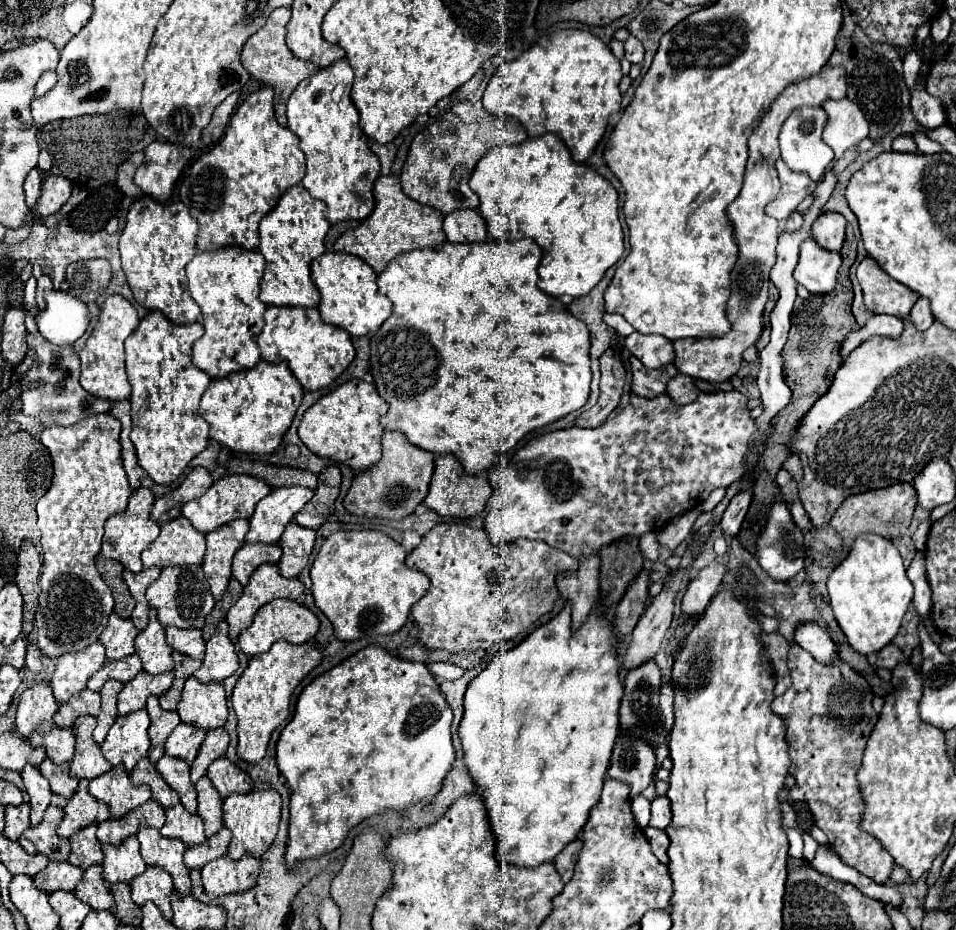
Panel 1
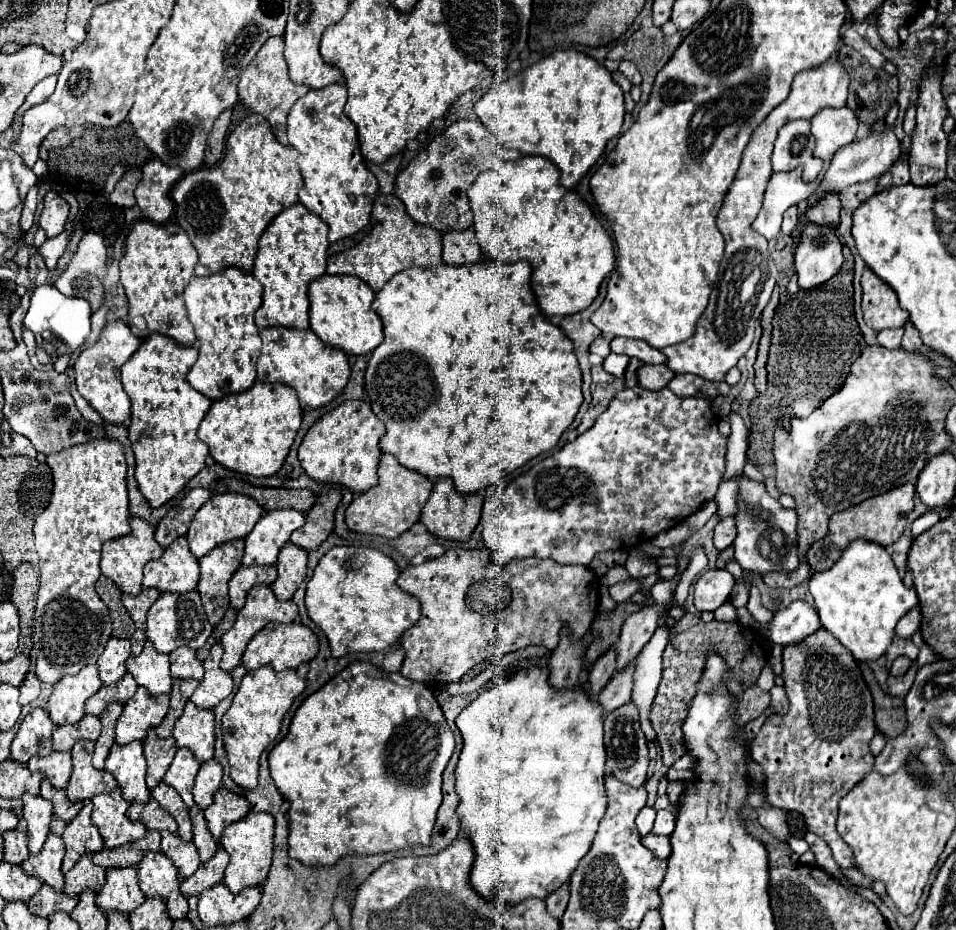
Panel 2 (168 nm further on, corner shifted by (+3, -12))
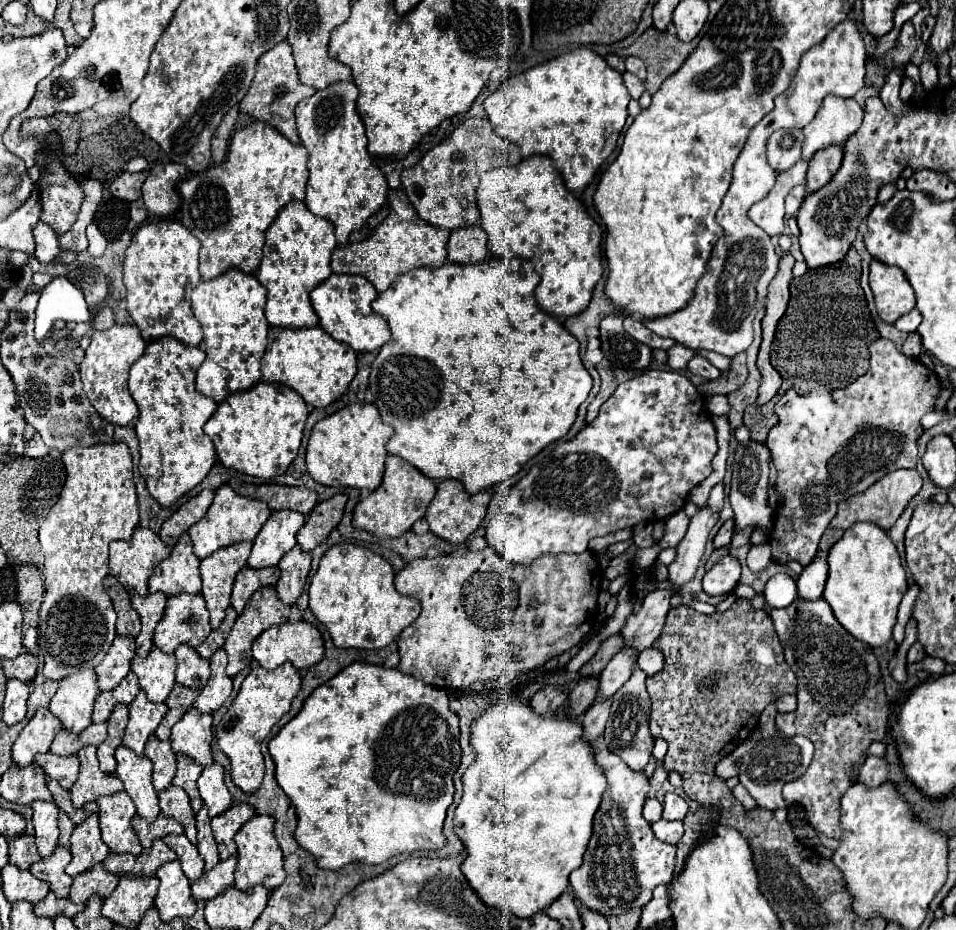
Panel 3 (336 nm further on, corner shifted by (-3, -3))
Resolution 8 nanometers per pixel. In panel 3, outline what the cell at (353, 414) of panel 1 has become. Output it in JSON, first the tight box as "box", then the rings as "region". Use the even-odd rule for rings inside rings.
{"box":[306,402,392,490],"region":[[[354,402],[324,420],[310,434],[306,450],[306,468],[314,480],[324,486],[350,486],[358,490],[374,490],[384,476],[384,460],[388,456],[386,442],[392,436],[392,426],[384,424],[374,404]]]}

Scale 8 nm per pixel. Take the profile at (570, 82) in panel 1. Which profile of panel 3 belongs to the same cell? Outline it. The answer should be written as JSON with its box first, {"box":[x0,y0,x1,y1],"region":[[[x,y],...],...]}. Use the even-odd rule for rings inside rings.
{"box":[484,48,630,192],"region":[[[576,48],[570,52],[564,52],[544,64],[538,64],[522,74],[510,76],[504,80],[486,100],[484,100],[484,110],[488,114],[488,120],[492,122],[494,130],[516,144],[522,152],[522,158],[528,158],[532,154],[544,154],[550,156],[556,164],[558,170],[562,172],[566,188],[570,192],[580,192],[584,190],[600,164],[612,154],[616,148],[618,136],[624,128],[626,116],[628,116],[628,102],[630,94],[626,86],[622,84],[622,74],[606,64],[606,60],[596,54],[590,48]]]}

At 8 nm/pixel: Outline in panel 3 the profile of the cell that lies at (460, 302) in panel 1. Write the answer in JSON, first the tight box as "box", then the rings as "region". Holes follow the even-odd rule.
{"box":[370,258,592,492],"region":[[[488,258],[478,264],[454,264],[446,262],[440,268],[412,268],[404,274],[400,274],[392,286],[384,292],[378,294],[378,298],[372,302],[372,310],[378,312],[388,320],[392,338],[386,342],[376,360],[372,362],[372,372],[370,372],[370,390],[374,394],[374,404],[380,410],[380,416],[386,424],[392,424],[394,436],[388,440],[388,454],[396,454],[416,466],[422,474],[434,480],[442,478],[454,478],[460,480],[466,488],[466,492],[480,492],[486,490],[514,474],[520,472],[520,468],[536,456],[542,448],[548,444],[560,440],[566,436],[570,426],[576,420],[578,406],[588,398],[588,392],[592,388],[592,378],[588,376],[588,370],[584,368],[578,352],[578,340],[566,332],[564,326],[550,314],[542,312],[536,298],[534,298],[534,288],[538,284],[538,274],[534,272],[534,262],[526,258],[512,258],[512,260],[502,260],[502,258]]]}

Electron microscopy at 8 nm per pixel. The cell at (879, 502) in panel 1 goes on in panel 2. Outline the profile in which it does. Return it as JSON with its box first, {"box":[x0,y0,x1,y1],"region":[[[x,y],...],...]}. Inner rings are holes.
{"box":[822,483,914,563],"region":[[[908,483],[908,485],[902,485],[900,489],[892,489],[878,497],[870,497],[854,507],[848,507],[846,511],[834,513],[830,517],[830,531],[822,541],[824,549],[828,549],[828,553],[826,553],[828,561],[830,563],[836,561],[838,555],[844,551],[844,547],[854,539],[868,539],[882,547],[898,541],[898,537],[902,535],[902,531],[906,527],[906,517],[912,509],[914,509],[914,485]]]}

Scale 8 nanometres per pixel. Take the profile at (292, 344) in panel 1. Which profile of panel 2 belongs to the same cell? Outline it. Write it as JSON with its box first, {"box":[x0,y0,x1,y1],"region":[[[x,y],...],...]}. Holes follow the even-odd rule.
{"box":[258,327,350,407],"region":[[[268,327],[260,331],[262,351],[258,357],[258,379],[264,383],[284,383],[296,389],[300,407],[324,407],[328,405],[348,383],[350,365],[348,357],[340,349],[332,349],[322,343],[310,329],[286,329],[286,327]]]}

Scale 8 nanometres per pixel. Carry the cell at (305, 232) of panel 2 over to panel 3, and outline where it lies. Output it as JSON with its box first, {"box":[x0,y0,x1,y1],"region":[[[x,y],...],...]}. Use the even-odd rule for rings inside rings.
{"box":[256,202,336,328],"region":[[[290,202],[280,210],[272,226],[266,230],[264,256],[256,278],[268,288],[268,302],[264,308],[270,326],[310,328],[318,326],[318,316],[312,312],[310,290],[332,274],[330,254],[336,248],[334,226],[326,218],[314,216],[304,202]]]}

